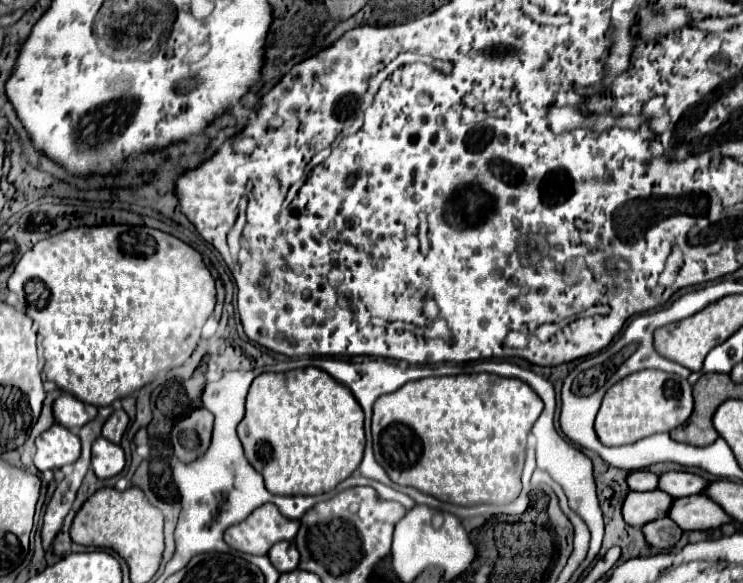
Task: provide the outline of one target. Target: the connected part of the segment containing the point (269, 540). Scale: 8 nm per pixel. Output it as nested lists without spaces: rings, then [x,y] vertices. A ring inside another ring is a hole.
[[[263,504],[253,510],[241,524],[225,532],[225,542],[247,554],[267,554],[269,548],[281,540],[293,540],[299,530],[299,520],[281,516],[275,504]]]

